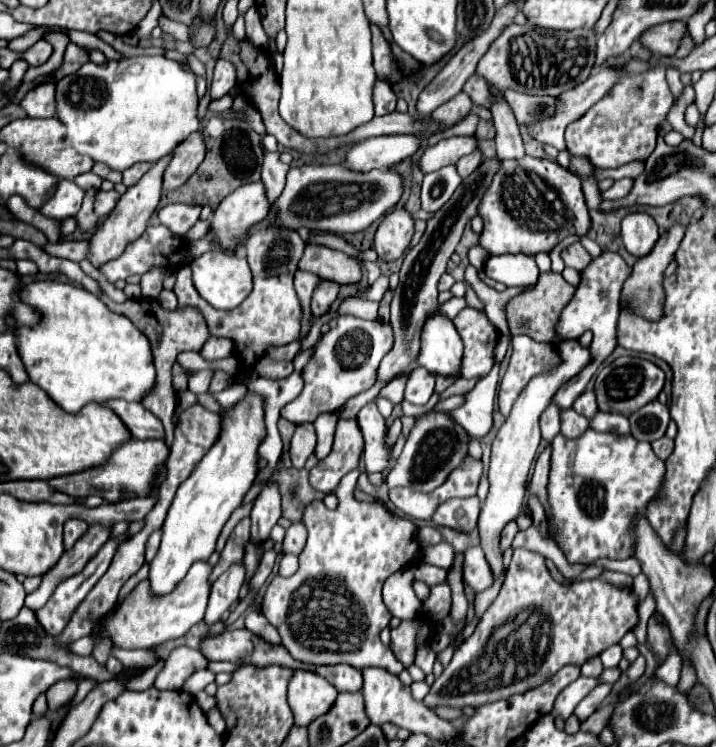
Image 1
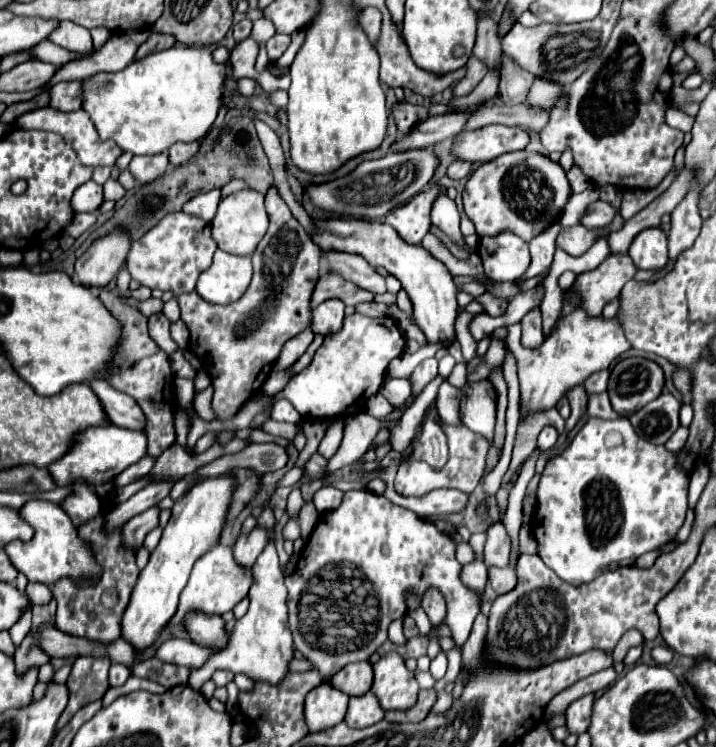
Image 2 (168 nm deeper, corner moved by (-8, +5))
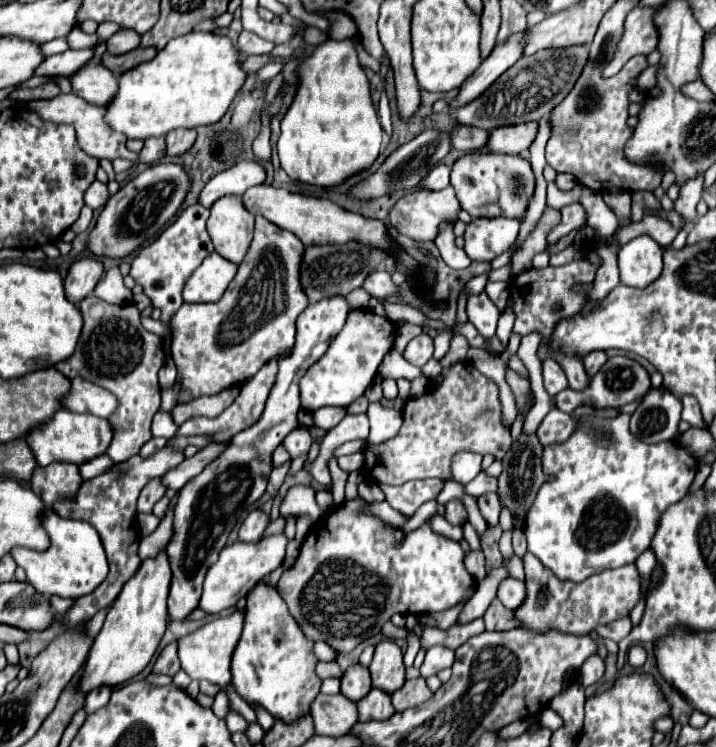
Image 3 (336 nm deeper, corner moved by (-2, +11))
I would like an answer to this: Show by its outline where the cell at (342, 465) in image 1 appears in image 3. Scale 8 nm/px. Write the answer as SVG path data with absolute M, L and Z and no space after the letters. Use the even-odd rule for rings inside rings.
M296 428L294 432L290 432L290 436L286 436L286 440L284 440L284 448L288 450L288 454L292 458L304 456L310 450L310 434L308 434L308 430Z

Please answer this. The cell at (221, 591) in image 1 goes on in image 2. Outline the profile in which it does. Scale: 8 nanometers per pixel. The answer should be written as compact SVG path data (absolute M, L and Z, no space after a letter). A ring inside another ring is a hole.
M254 526L250 532L240 534L234 546L236 562L242 566L252 566L268 542L270 542L270 534L268 530L262 530L262 526Z

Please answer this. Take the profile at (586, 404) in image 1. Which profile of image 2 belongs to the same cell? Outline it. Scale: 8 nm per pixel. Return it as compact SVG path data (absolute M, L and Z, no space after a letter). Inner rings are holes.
M598 370L596 374L592 374L592 376L584 382L586 392L606 392L608 376L610 376L610 370Z

